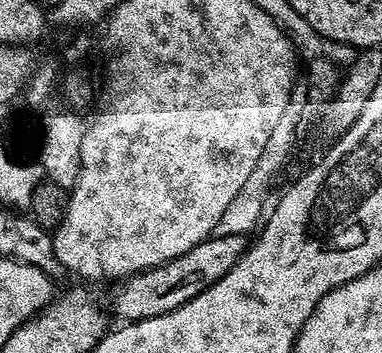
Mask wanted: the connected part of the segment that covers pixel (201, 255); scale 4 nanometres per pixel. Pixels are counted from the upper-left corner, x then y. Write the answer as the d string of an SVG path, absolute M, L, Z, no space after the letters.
M243 236L216 237L200 242L183 256L162 264L159 268L148 268L145 272L137 273L121 285L122 289L114 296L114 312L119 321L133 322L156 318L160 314L168 314L180 306L184 306L192 298L204 294L208 286L220 282L236 266L237 262L248 247L248 240Z

